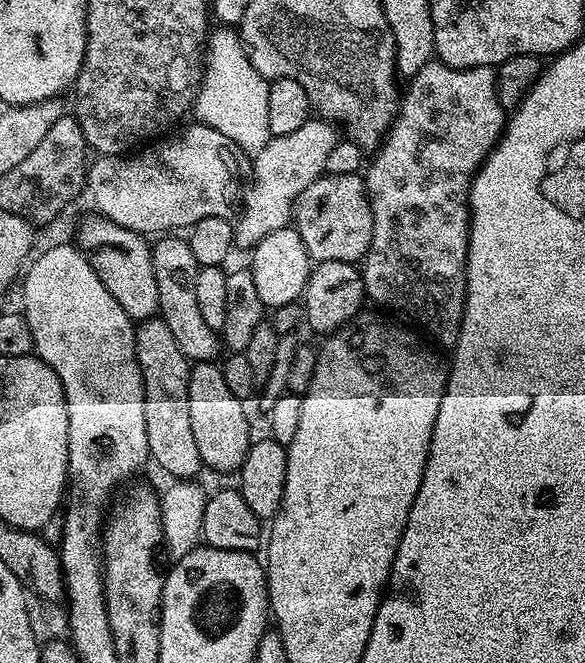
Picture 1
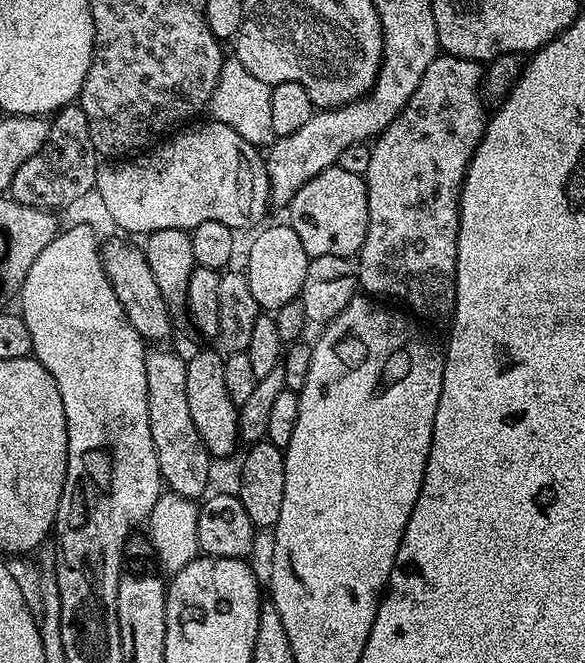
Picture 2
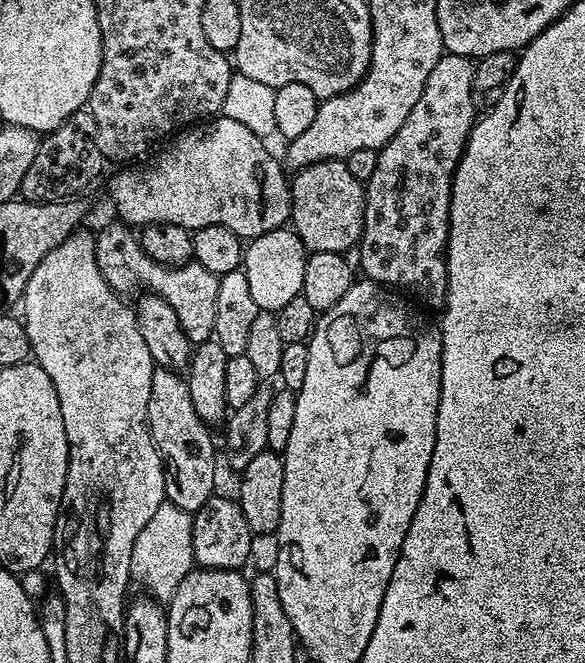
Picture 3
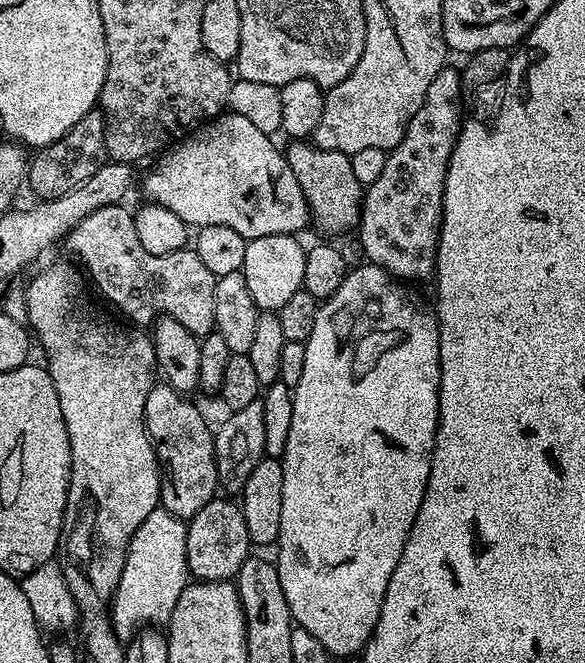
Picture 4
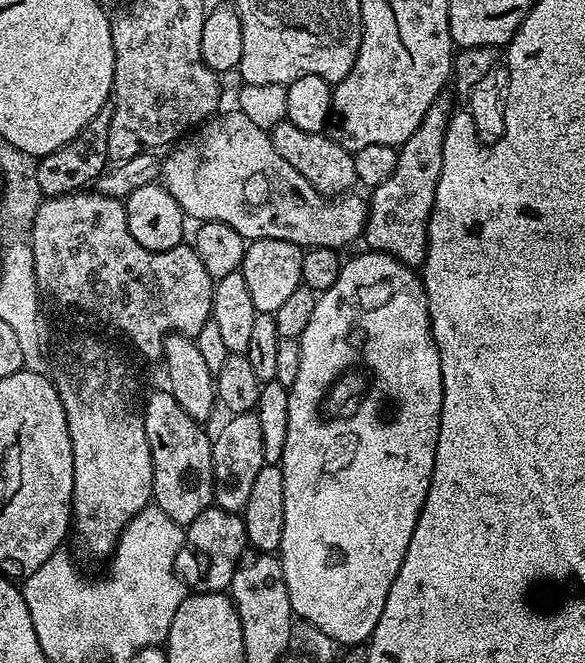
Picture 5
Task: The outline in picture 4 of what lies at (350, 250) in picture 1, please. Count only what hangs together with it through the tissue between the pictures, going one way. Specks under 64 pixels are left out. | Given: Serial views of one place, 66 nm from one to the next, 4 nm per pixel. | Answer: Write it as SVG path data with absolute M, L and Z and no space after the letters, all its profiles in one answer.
M292 142L286 148L288 165L302 186L302 194L308 203L308 215L313 225L317 224L324 232L336 236L348 232L360 223L360 206L365 189L354 175L351 155L347 152L322 150L308 142Z

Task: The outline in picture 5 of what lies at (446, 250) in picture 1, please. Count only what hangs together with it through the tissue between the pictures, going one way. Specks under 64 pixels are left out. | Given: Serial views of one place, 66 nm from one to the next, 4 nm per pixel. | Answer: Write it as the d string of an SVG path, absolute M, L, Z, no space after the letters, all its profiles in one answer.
M447 99L436 100L426 110L422 126L406 138L398 151L398 166L382 186L371 189L368 200L368 225L364 228L363 243L371 251L385 252L409 266L423 265L428 253L428 223L436 201L438 178L442 174L442 142L450 119Z

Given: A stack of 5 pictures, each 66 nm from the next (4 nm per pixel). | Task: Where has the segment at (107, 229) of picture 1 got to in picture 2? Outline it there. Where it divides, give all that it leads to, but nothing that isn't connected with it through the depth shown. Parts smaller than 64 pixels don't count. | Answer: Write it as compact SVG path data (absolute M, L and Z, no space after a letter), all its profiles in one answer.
M105 239L100 249L100 261L110 278L110 286L114 286L114 294L118 294L118 302L122 302L122 310L126 310L126 318L130 318L130 326L138 330L145 342L164 342L172 332L174 321L168 313L166 298L162 298L162 290L158 290L158 282L154 282L154 274L150 274L143 251L124 240Z

